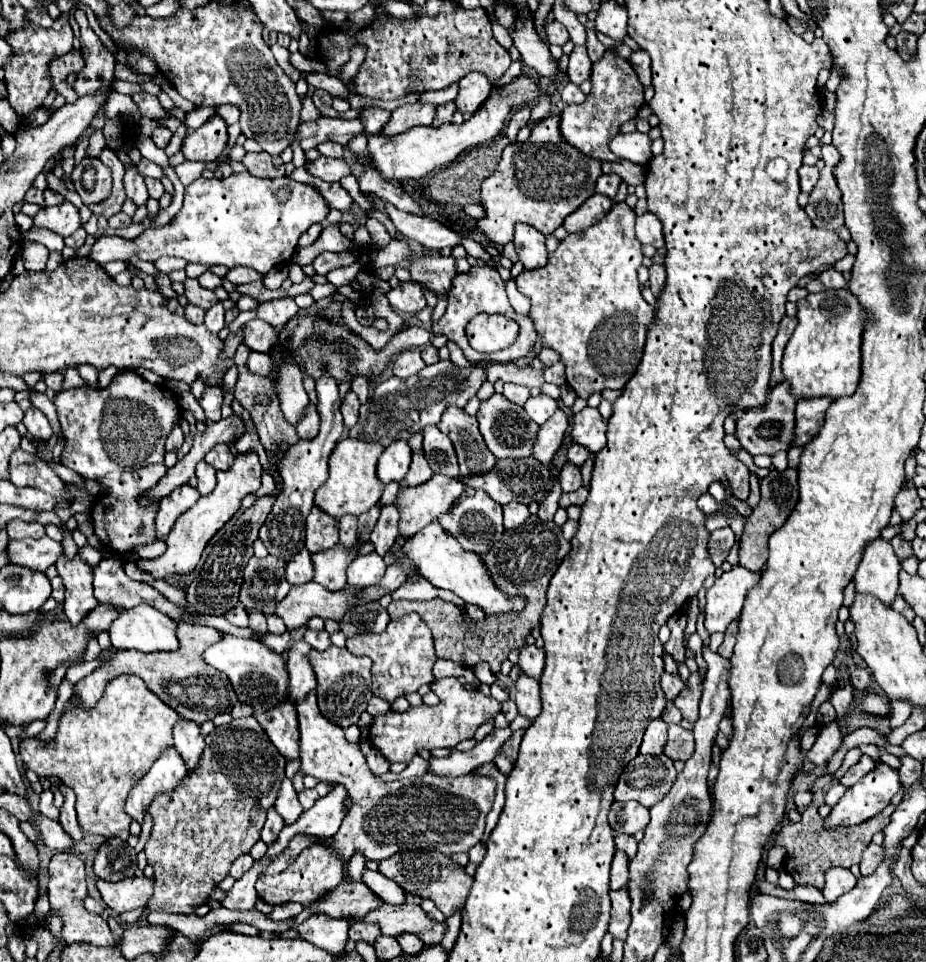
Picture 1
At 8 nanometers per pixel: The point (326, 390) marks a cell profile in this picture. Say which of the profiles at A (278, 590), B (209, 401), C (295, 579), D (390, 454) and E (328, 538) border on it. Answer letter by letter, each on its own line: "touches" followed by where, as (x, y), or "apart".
A: touches (278, 557)
B: apart
C: touches (294, 554)
D: apart
E: touches (305, 525)

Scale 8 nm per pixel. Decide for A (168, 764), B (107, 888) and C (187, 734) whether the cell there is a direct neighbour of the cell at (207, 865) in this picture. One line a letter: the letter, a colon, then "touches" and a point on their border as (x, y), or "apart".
A: touches (167, 792)
B: touches (152, 892)
C: touches (200, 758)

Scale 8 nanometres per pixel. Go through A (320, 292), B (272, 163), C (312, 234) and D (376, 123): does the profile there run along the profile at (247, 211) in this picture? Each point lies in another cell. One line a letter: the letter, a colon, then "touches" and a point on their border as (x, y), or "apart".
A: apart
B: touches (263, 177)
C: touches (306, 231)
D: apart

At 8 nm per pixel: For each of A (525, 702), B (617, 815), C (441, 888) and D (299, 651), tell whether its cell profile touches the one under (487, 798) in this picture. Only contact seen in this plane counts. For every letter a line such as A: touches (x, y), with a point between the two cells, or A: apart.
A: apart
B: apart
C: touches (415, 850)
D: touches (304, 696)

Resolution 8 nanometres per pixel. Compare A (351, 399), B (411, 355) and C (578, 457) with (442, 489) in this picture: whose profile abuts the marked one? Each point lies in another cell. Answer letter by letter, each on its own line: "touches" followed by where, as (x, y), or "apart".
A: apart
B: apart
C: apart

